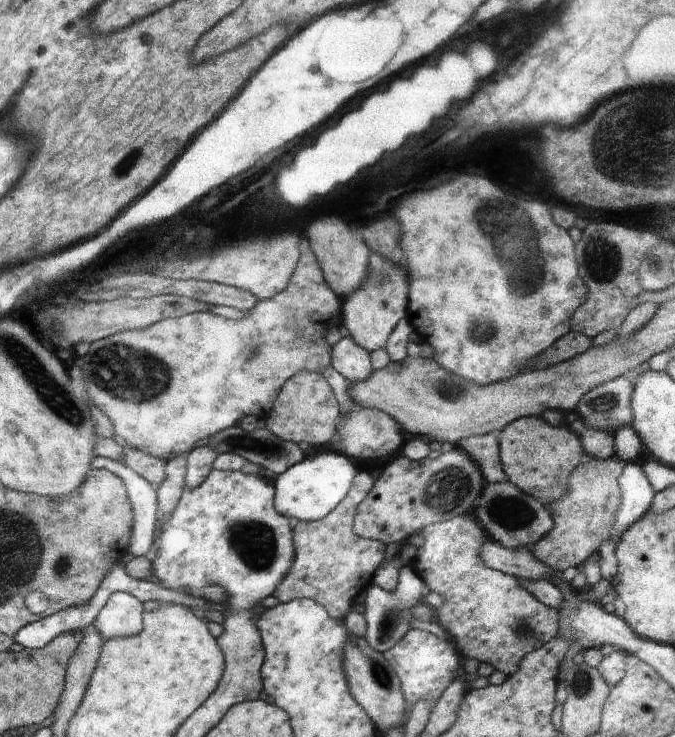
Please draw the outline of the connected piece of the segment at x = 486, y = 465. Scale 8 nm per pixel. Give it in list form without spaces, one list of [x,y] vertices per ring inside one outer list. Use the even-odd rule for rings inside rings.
[[[496,432],[469,436],[456,444],[477,462],[489,483],[496,484],[507,480],[499,457],[499,439]]]

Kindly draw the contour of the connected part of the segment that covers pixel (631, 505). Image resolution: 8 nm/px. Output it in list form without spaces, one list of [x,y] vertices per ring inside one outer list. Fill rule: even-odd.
[[[633,462],[626,463],[620,478],[621,506],[618,507],[617,519],[614,520],[614,536],[610,540],[617,543],[620,536],[640,520],[652,506],[655,490],[650,486],[643,467]]]

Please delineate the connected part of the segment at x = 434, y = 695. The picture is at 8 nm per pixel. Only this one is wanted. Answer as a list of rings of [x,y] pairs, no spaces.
[[[420,628],[410,630],[400,644],[383,652],[383,655],[393,665],[398,680],[401,680],[406,712],[410,712],[410,714],[419,701],[428,700],[429,704],[434,706],[440,695],[448,688],[448,684],[452,682],[454,670],[458,668],[458,656],[454,654],[454,648],[446,640]]]

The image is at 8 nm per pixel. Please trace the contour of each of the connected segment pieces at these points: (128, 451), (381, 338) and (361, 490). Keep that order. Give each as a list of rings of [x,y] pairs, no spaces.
[[[124,444],[124,462],[128,468],[131,468],[136,474],[140,475],[146,482],[152,484],[162,484],[166,478],[166,462],[148,454],[142,454],[134,448],[127,447]]]
[[[370,250],[368,258],[368,270],[364,282],[354,288],[352,294],[344,296],[344,316],[343,324],[350,332],[351,338],[368,352],[384,349],[388,336],[396,328],[396,324],[408,314],[408,282],[406,282],[406,272],[396,268],[390,260],[384,260],[380,254]]]
[[[362,471],[353,480],[349,494],[324,519],[295,522],[293,566],[273,593],[279,603],[288,603],[298,598],[315,600],[334,620],[342,620],[350,612],[354,598],[358,598],[358,594],[362,594],[368,586],[374,585],[374,570],[385,560],[386,545],[378,540],[356,536],[353,520],[358,504],[366,498],[375,482],[370,473]]]

